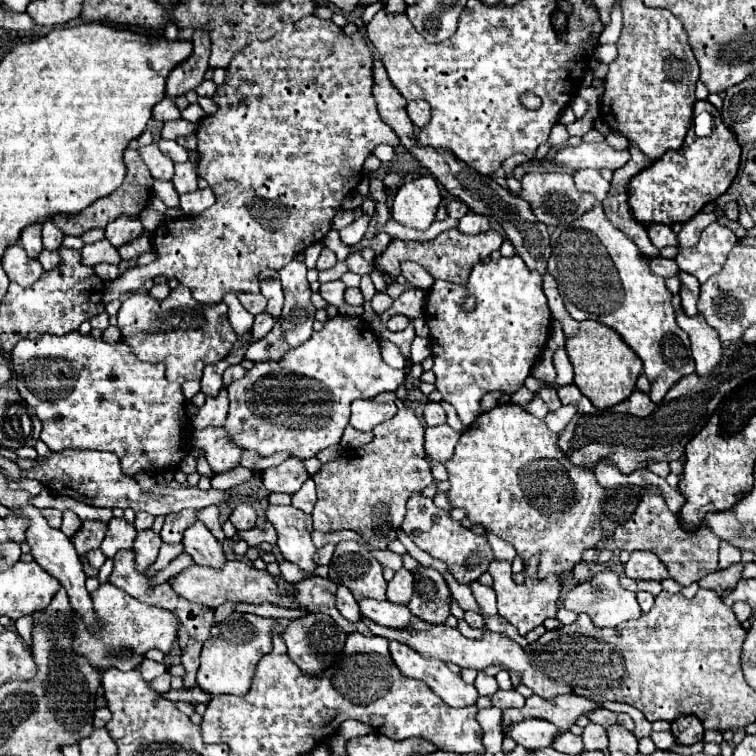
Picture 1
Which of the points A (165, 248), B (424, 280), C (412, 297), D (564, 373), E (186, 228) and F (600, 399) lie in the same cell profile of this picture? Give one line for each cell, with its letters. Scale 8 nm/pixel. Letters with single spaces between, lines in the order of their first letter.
A E
B
C
D
F

